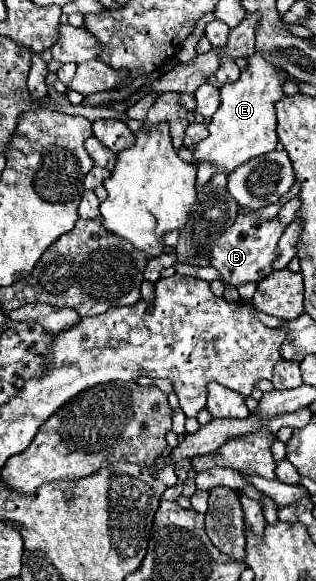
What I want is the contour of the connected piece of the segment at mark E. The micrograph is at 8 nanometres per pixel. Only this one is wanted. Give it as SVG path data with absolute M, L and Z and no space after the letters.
M259 53L247 59L249 67L241 73L239 81L223 85L221 91L221 105L213 119L209 121L209 137L199 141L193 149L193 165L211 163L215 171L235 171L235 167L255 159L259 155L275 151L277 133L275 133L275 103L283 97L281 83L285 75L279 67L267 63Z

